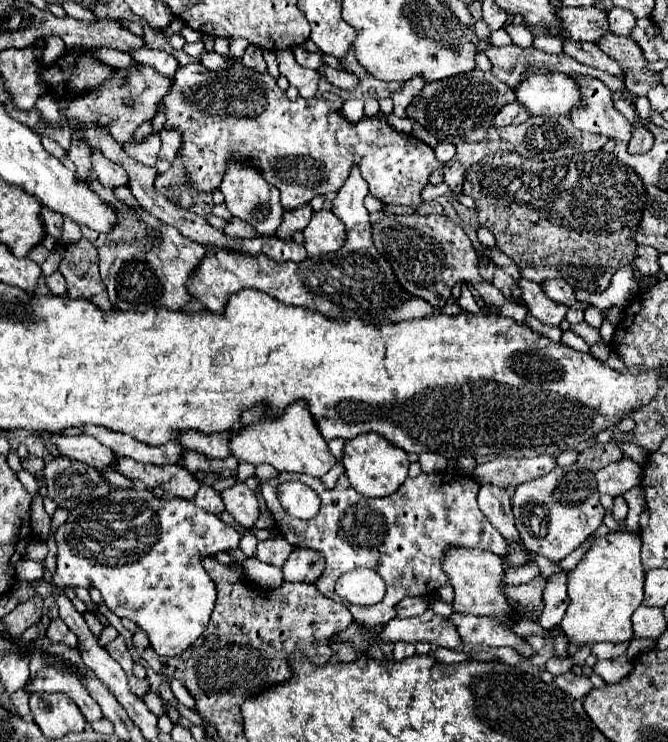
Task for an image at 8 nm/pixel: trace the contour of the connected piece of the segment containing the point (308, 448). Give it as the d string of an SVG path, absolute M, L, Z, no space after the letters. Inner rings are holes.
M257 404L253 412L245 412L245 416L241 416L241 424L249 424L249 428L227 432L231 456L239 462L249 462L253 466L271 464L279 472L301 472L315 478L321 478L337 462L329 452L327 440L317 432L317 424L313 424L313 416L309 416L309 408L305 408L305 404L291 404L285 408L285 416L265 416L265 412L261 412L261 404Z

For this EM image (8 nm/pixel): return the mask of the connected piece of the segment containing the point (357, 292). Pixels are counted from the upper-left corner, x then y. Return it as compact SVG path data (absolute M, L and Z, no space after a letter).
M353 168L349 180L337 192L331 208L347 230L347 240L341 250L325 254L321 258L279 264L265 254L247 256L233 250L209 250L195 276L187 282L189 292L215 314L225 312L229 296L237 294L243 288L263 290L267 294L273 294L281 302L305 306L309 310L325 314L327 318L341 320L361 318L365 322L401 322L441 314L443 308L431 306L427 300L417 300L417 296L409 296L409 292L405 292L401 284L397 284L397 278L393 278L393 268L389 268L389 262L377 252L371 238L371 220L367 208L363 206L367 194L369 190L365 180L361 178L359 170Z

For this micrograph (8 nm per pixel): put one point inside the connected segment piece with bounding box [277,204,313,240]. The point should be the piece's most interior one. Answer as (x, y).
(295, 220)

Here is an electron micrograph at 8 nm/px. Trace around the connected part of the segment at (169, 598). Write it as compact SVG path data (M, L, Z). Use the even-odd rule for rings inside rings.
M145 488L113 490L105 498L79 504L69 512L69 520L55 532L57 572L53 576L53 586L99 588L107 608L119 618L129 618L139 624L159 656L177 656L203 634L215 606L215 584L201 568L201 556L237 548L239 538L235 528L225 526L215 514L197 508L191 500L159 500Z

